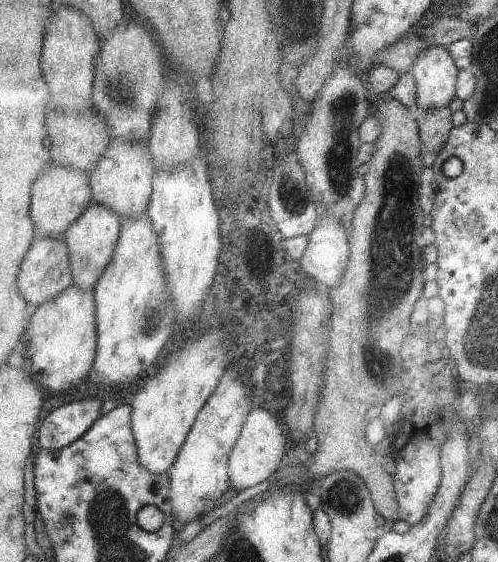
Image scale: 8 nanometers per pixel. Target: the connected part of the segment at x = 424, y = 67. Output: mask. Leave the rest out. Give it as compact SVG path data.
M433 47L418 56L410 73L418 84L416 106L419 114L444 109L457 98L459 71L447 48Z

